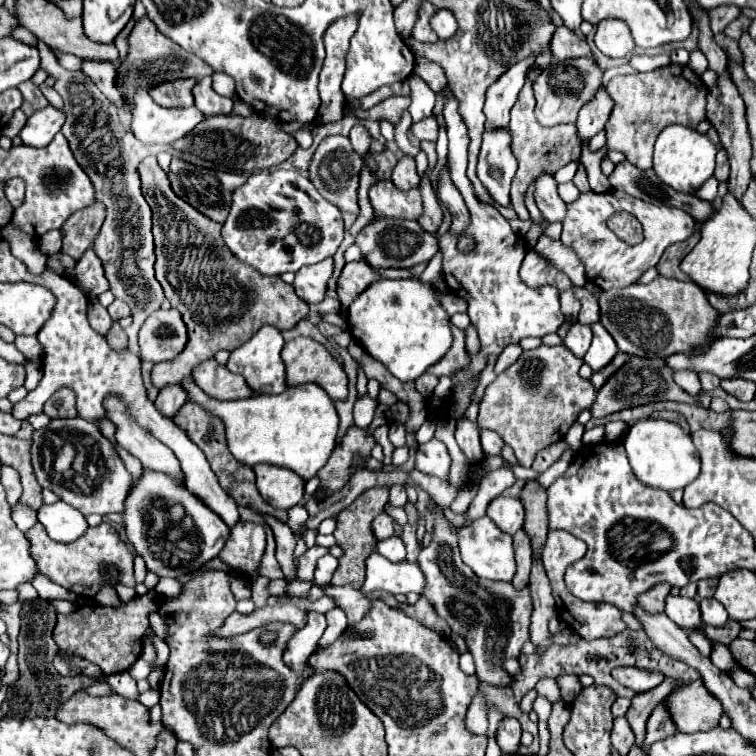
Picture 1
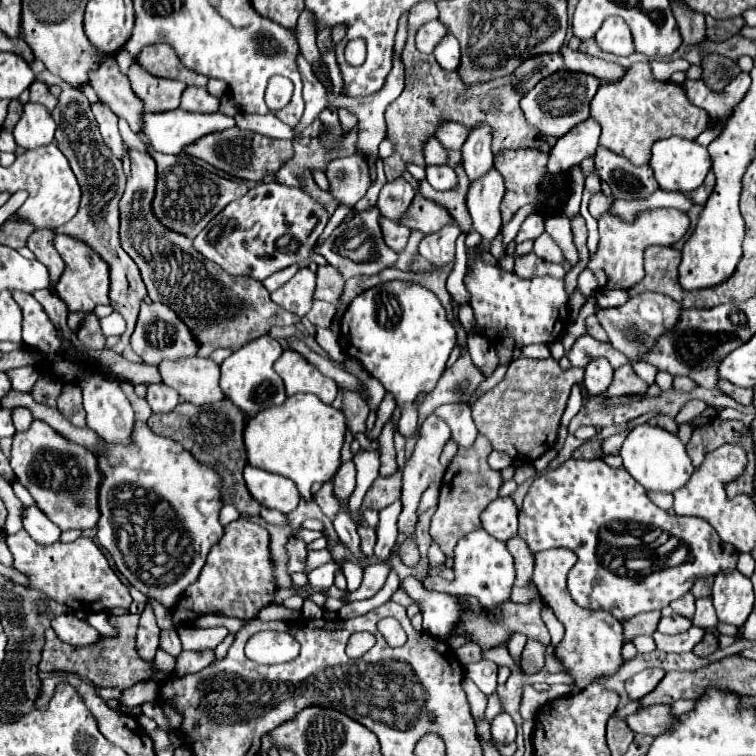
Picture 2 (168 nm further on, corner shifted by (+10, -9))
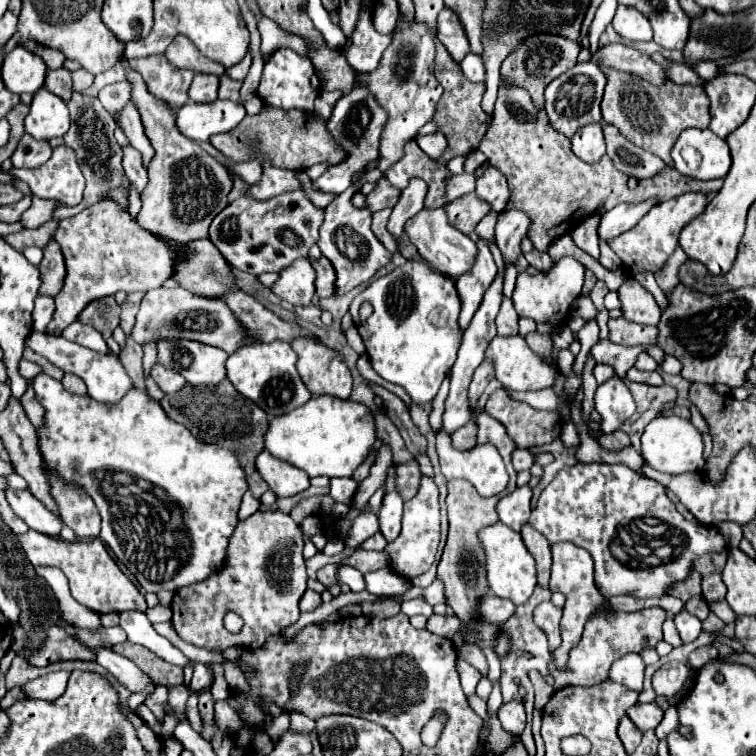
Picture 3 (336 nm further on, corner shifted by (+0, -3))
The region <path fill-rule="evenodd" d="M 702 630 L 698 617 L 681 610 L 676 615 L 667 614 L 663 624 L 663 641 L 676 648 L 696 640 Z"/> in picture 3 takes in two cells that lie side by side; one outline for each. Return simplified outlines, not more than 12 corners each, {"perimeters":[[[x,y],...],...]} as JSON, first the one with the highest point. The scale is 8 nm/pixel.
{"perimeters":[[[686,610],[674,616],[680,640],[691,643],[702,633],[702,623]],[[667,614],[663,624],[663,641],[678,647],[683,645],[674,624]]]}

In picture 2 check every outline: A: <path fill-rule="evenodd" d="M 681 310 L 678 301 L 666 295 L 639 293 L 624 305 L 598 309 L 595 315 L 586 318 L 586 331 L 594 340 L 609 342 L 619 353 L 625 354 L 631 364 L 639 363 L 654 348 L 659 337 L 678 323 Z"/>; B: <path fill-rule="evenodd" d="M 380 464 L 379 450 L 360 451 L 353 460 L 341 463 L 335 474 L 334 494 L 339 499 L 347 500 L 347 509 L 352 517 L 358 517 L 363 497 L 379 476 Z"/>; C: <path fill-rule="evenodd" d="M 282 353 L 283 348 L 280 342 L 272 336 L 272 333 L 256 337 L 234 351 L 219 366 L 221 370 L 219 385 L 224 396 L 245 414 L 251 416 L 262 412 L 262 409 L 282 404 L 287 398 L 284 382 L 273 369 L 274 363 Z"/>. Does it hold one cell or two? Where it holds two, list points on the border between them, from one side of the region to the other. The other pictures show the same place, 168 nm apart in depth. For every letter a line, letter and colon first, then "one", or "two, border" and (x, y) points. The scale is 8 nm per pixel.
A: two, border (596, 314), (597, 321), (603, 328), (607, 341)
B: two, border (353, 460), (355, 484), (347, 500)
C: one

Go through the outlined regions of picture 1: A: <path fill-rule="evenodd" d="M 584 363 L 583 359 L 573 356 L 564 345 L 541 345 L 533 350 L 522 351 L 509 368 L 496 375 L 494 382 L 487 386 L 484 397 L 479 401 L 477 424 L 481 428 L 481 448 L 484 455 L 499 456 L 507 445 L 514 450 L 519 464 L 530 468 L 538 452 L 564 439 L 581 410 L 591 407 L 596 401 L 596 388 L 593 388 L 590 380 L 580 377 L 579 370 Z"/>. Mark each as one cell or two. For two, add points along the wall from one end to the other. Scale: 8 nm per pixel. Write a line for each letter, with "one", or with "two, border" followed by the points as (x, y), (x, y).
A: two, border (481, 429), (493, 430), (505, 444)

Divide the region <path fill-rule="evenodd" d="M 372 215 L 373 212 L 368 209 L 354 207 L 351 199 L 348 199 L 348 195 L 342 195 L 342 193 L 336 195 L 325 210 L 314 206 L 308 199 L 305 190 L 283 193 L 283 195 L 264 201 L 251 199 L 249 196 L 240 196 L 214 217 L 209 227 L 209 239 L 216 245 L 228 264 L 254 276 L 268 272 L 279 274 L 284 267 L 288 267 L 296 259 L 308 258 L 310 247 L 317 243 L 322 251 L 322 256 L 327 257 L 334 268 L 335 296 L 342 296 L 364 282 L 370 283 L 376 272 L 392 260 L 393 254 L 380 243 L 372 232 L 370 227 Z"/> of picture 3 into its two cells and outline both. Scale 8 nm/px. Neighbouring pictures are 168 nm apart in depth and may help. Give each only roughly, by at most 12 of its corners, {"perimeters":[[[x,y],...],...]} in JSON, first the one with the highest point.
{"perimeters":[[[305,190],[240,196],[209,227],[259,276],[308,258],[324,210]],[[339,193],[317,245],[334,268],[335,296],[371,282],[393,254],[373,212]]]}

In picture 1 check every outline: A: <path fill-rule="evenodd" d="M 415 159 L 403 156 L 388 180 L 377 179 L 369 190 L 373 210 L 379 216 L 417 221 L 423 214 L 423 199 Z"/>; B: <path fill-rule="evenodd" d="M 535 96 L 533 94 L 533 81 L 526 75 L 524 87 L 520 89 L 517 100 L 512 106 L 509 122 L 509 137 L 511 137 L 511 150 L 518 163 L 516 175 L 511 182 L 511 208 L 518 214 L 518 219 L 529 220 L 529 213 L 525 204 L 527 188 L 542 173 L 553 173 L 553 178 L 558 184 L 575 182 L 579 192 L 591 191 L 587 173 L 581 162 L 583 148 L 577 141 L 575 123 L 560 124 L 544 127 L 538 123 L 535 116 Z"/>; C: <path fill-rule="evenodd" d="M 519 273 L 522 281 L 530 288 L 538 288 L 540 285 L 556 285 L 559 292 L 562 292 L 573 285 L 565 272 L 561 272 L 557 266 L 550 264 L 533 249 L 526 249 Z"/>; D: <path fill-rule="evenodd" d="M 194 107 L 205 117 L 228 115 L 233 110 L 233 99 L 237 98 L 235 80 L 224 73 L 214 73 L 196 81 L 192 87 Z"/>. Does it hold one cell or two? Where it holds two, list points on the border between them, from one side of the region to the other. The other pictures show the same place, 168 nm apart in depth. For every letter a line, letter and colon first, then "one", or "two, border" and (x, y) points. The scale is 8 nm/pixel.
A: two, border (389, 179), (403, 191), (418, 187)
B: two, border (553, 173), (559, 167), (573, 161), (577, 165), (574, 179)
C: one
D: two, border (211, 77), (211, 86), (221, 95), (232, 99)

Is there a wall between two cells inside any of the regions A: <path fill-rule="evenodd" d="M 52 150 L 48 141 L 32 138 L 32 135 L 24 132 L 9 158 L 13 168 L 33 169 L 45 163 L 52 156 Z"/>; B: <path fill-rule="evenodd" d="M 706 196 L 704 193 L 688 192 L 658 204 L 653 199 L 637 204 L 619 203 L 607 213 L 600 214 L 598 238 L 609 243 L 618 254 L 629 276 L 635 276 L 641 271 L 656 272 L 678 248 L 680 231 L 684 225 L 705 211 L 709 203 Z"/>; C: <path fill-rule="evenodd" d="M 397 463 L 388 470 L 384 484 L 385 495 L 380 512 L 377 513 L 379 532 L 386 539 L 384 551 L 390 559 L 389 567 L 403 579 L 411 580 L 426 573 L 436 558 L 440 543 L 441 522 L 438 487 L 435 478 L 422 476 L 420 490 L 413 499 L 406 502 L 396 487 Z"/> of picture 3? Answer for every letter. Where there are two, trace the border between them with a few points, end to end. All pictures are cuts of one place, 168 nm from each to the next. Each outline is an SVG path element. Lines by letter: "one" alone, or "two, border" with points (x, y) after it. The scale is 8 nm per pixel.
A: one
B: two, border (657, 204), (633, 226), (608, 242)
C: two, border (405, 502), (402, 505), (399, 533), (387, 542)

